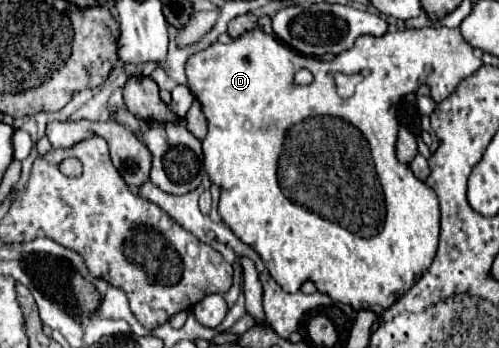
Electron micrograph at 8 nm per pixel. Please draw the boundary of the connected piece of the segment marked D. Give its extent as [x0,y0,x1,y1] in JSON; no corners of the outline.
[186,26,482,314]

